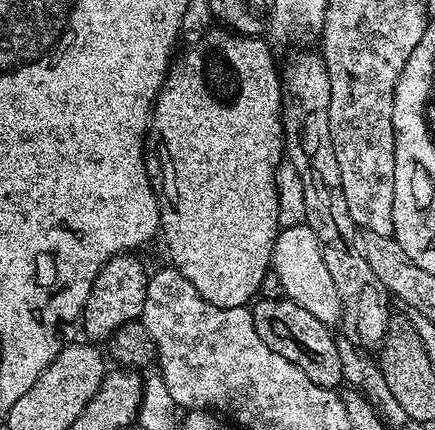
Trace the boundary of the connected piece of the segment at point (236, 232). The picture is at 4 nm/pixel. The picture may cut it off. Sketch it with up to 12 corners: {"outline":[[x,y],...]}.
{"outline":[[208,30],[149,125],[161,240],[218,308],[279,236],[285,84]]}

